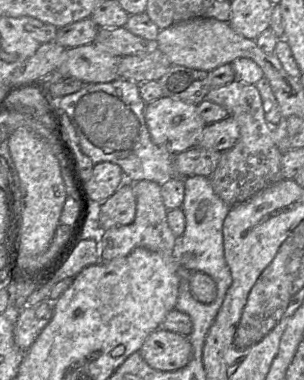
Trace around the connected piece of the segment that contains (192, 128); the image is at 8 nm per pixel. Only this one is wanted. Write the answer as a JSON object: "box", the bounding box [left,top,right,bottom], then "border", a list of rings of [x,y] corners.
{"box":[144,96,206,154],"border":[[[165,96],[147,103],[144,117],[152,142],[171,154],[196,147],[206,126],[196,105]]]}

